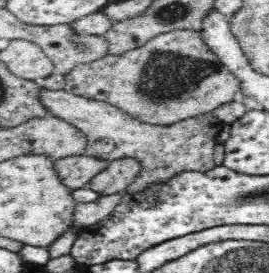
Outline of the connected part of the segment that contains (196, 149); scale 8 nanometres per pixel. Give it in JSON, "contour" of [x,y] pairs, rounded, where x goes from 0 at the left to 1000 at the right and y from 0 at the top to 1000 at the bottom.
{"contour":[[[160,326],[149,366],[186,421],[238,436],[312,487],[327,516],[323,568],[398,586],[513,582],[539,604],[539,619],[554,619],[524,626],[524,648],[509,656],[532,663],[539,634],[539,696],[554,692],[546,678],[587,681],[625,667],[651,637],[710,626],[770,634],[803,612],[792,593],[792,538],[833,454],[792,410],[606,462],[517,443],[409,377],[301,355],[238,326]]]}

